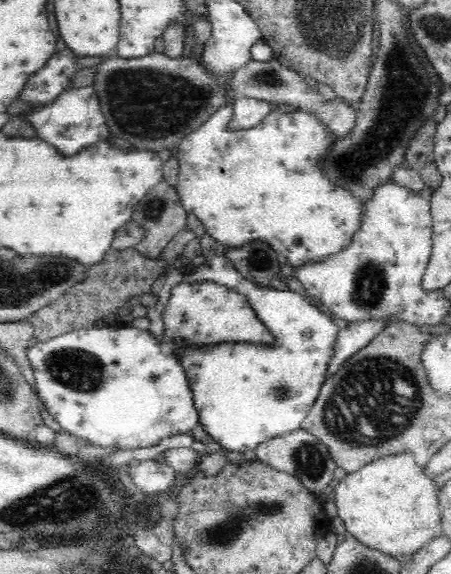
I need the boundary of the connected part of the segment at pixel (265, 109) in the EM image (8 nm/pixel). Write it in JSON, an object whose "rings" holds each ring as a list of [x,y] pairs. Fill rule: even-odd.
{"rings":[[[242,97],[233,101],[234,113],[228,128],[230,130],[256,128],[265,121],[265,117],[268,117],[274,108],[275,106],[268,102],[259,101],[254,97]]]}

